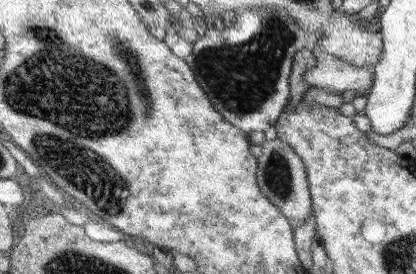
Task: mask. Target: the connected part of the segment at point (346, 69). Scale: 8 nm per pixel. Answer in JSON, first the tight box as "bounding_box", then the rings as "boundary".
{"bounding_box":[304,42,373,94],"boundary":[[[318,42],[312,49],[316,59],[313,69],[304,73],[305,81],[310,87],[329,89],[341,93],[355,90],[359,94],[367,91],[372,84],[373,73],[369,67],[355,67],[320,50]]]}

